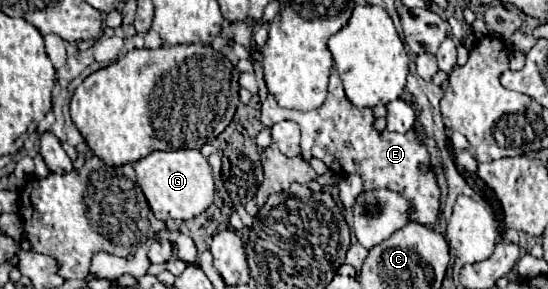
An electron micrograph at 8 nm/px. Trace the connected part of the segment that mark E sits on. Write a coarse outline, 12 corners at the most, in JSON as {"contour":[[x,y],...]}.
{"contour":[[330,73],[308,113],[268,95],[260,121],[300,125],[304,161],[396,191],[412,221],[436,223],[442,191],[426,145],[376,131]]}

